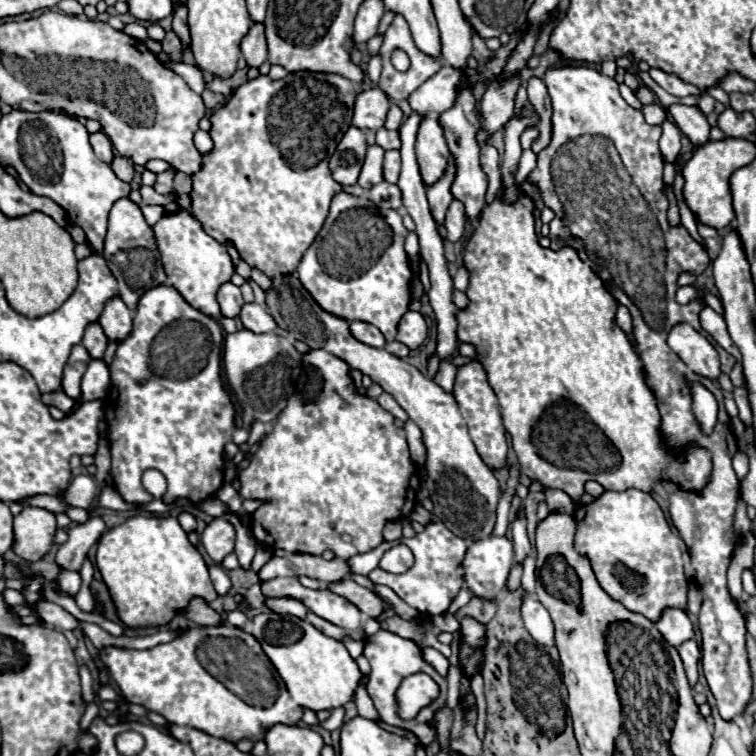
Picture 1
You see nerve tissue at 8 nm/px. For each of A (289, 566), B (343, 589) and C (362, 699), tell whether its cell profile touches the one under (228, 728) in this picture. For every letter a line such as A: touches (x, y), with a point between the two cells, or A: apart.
A: apart
B: apart
C: apart

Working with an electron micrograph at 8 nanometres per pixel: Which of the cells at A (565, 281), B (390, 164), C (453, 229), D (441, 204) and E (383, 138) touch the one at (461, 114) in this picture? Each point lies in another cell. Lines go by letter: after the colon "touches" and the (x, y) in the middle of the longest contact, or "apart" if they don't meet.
A: touches (481, 213)
B: apart
C: touches (464, 208)
D: touches (454, 179)
E: apart

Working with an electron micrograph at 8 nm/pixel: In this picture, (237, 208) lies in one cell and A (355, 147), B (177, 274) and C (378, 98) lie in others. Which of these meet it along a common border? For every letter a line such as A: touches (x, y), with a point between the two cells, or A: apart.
A: touches (332, 155)
B: touches (203, 227)
C: touches (353, 108)

